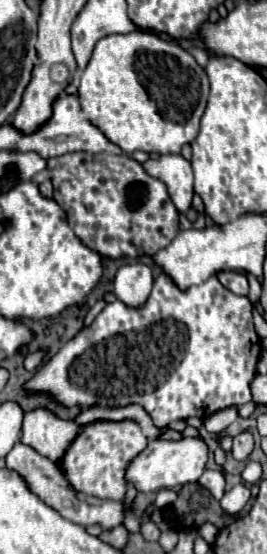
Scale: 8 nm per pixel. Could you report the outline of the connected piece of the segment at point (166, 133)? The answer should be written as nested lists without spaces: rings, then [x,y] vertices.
[[[134,30],[96,42],[80,78],[78,100],[86,118],[126,154],[134,150],[180,154],[180,148],[198,134],[208,92],[208,76],[192,54],[154,34]]]

